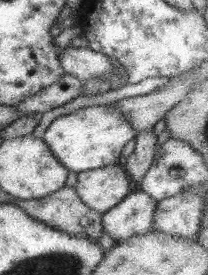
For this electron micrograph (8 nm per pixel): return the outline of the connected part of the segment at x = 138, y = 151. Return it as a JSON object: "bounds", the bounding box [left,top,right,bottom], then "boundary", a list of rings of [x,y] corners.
{"bounds":[124,128,158,190],"boundary":[[[153,128],[140,131],[135,138],[138,140],[136,148],[130,156],[126,157],[126,164],[124,164],[124,168],[126,168],[128,175],[131,177],[130,180],[132,180],[131,190],[140,189],[140,179],[152,165],[158,148],[158,137],[156,137]]]}

